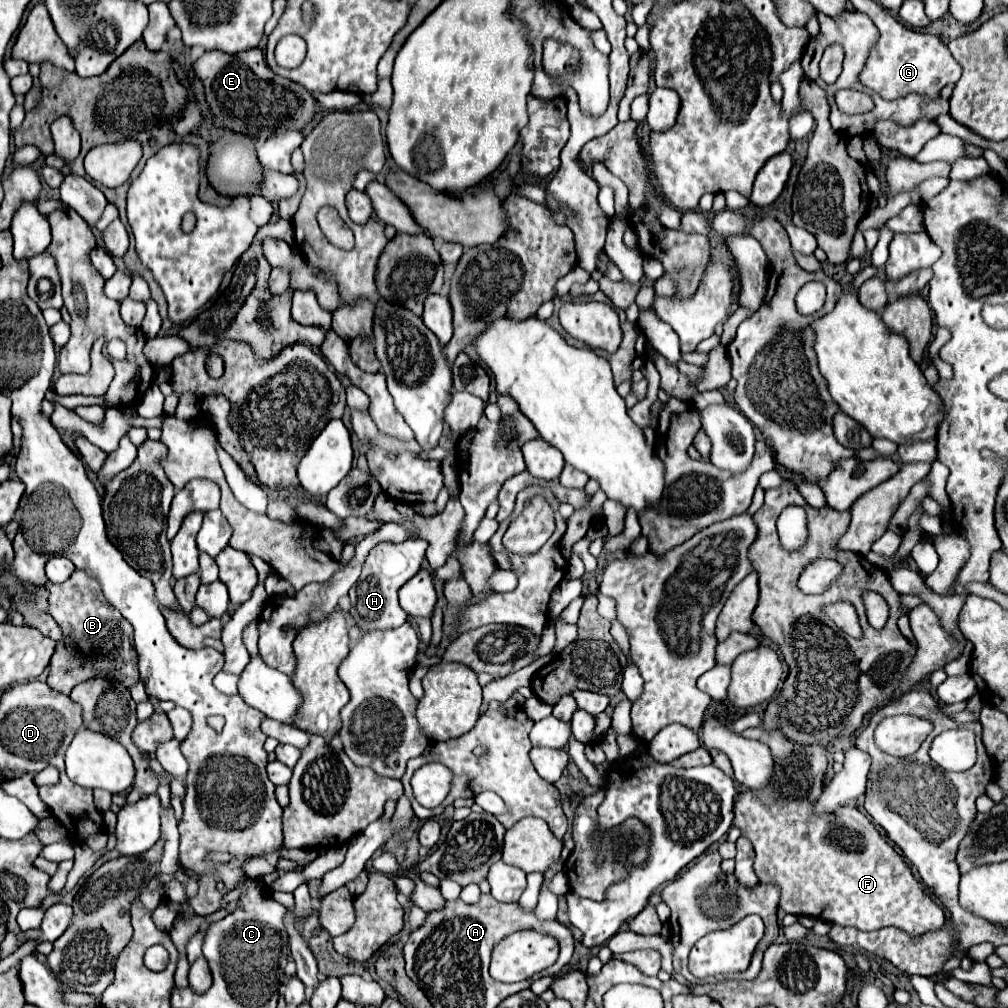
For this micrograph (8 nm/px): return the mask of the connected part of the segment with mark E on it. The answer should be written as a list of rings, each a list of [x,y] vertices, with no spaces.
[[[251,48],[239,54],[227,54],[217,50],[205,52],[193,68],[205,86],[207,102],[219,122],[251,138],[269,136],[287,128],[303,130],[317,108],[311,92],[271,72],[271,68],[265,64],[261,48]]]

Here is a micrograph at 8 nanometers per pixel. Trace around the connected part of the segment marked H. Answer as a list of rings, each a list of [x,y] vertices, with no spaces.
[[[407,540],[405,544],[383,542],[371,550],[371,556],[363,564],[359,582],[349,590],[349,598],[351,598],[349,612],[363,632],[397,628],[407,622],[407,614],[399,606],[397,592],[405,582],[409,582],[421,570],[425,548],[427,548],[425,540]]]

